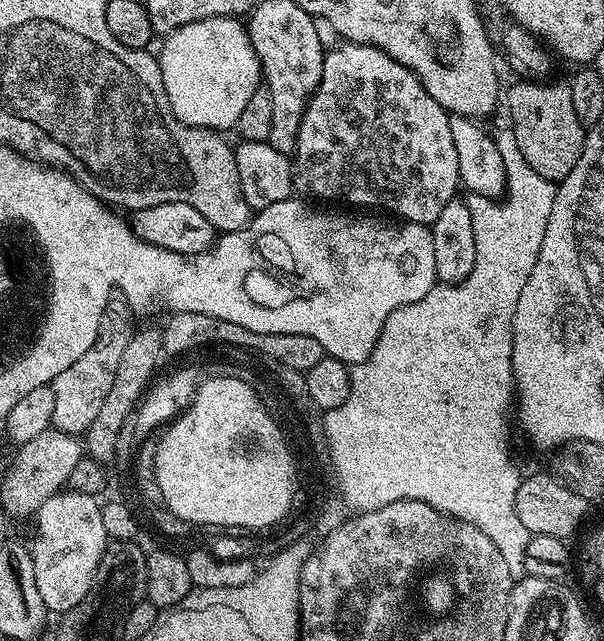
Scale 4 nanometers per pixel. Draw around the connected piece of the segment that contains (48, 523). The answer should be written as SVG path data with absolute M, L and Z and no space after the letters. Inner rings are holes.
M61 490L46 498L46 502L42 502L36 511L36 541L30 544L30 551L34 578L38 581L38 594L42 594L42 602L49 613L70 611L93 589L98 562L110 543L106 526L102 526L100 510L97 497Z

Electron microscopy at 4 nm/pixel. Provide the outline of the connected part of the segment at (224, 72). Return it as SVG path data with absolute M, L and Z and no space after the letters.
M235 16L206 18L167 33L163 40L164 45L158 51L158 59L162 82L166 86L166 98L170 98L170 106L176 117L191 128L225 130L224 128L231 129L235 126L246 102L250 102L262 84L260 59L248 37L245 21Z

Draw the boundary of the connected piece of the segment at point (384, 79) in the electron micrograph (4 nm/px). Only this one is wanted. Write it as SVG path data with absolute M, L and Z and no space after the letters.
M340 42L337 43L335 47L329 47L324 54L324 65L322 66L322 78L320 79L320 84L316 88L316 92L308 100L308 105L306 106L306 114L302 118L302 126L298 130L298 142L296 143L296 151L294 153L294 184L297 189L300 188L304 192L309 192L312 196L317 196L317 201L328 202L324 200L349 200L352 204L357 204L357 209L360 210L372 210L368 208L385 208L388 212L393 212L393 217L399 218L401 221L407 222L409 224L427 224L432 225L434 221L438 218L438 214L444 212L444 207L446 202L457 199L458 192L456 192L456 187L460 184L460 178L462 178L462 171L458 168L458 153L454 151L454 137L450 135L450 122L448 121L449 113L444 111L442 106L438 106L438 102L434 102L434 98L430 98L430 94L426 94L426 90L422 86L422 82L418 79L415 74L409 70L406 66L402 66L402 62L398 62L394 58L390 58L390 54L386 54L380 48L375 48L369 44L353 44L351 42Z

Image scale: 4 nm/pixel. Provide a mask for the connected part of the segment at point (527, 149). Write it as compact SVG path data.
M526 83L530 84L516 84L509 92L507 89L506 104L508 100L508 116L512 119L510 127L518 142L518 150L522 150L522 158L530 162L534 174L559 182L574 170L584 149L586 128L578 122L578 114L574 114L572 91L567 83Z

